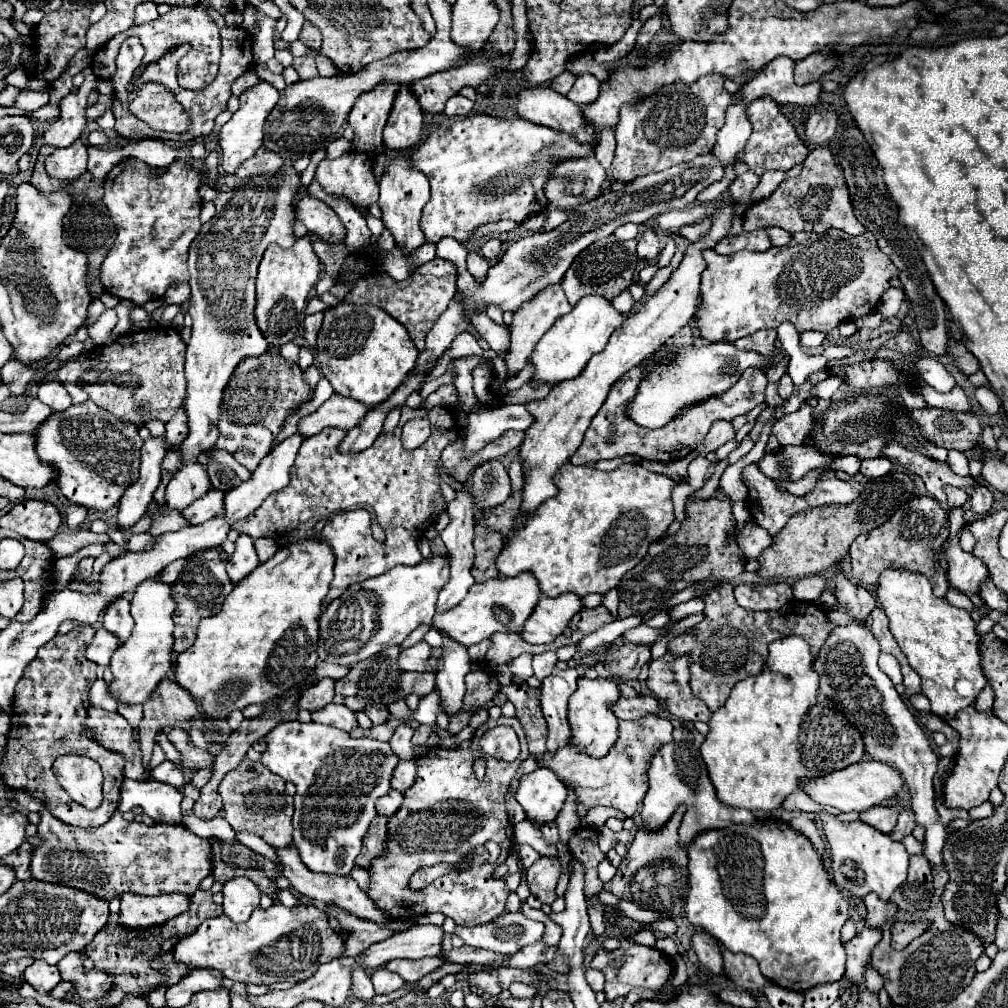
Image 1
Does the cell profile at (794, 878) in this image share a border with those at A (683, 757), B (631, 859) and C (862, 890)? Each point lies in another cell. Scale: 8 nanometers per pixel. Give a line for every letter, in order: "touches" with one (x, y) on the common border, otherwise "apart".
A: touches (721, 829)
B: touches (688, 881)
C: touches (834, 884)

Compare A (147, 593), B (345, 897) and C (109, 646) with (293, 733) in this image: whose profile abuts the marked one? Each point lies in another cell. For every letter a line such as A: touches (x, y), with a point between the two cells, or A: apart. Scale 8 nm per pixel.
A: apart
B: touches (312, 870)
C: apart

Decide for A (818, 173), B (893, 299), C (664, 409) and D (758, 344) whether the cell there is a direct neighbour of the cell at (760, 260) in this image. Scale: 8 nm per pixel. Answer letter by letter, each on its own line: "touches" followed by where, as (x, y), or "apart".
A: touches (820, 233)
B: touches (880, 297)
C: touches (722, 341)
D: touches (754, 332)

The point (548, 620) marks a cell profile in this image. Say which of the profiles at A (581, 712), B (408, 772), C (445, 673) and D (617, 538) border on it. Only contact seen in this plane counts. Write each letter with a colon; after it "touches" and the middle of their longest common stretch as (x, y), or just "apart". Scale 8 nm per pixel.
A: apart
B: apart
C: apart
D: touches (562, 593)

